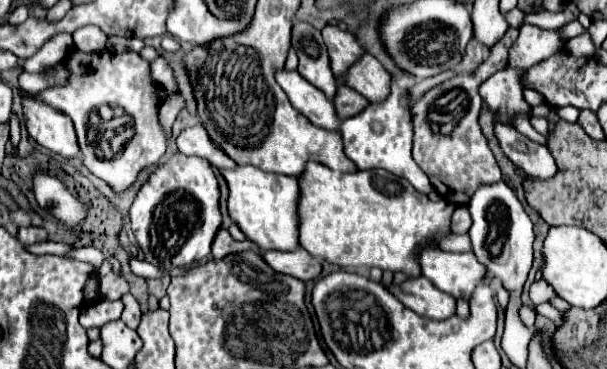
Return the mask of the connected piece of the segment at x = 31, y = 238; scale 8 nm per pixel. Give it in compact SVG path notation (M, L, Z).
M20 227L17 238L24 246L30 246L32 244L44 242L44 240L48 238L48 232L46 232L43 227Z

